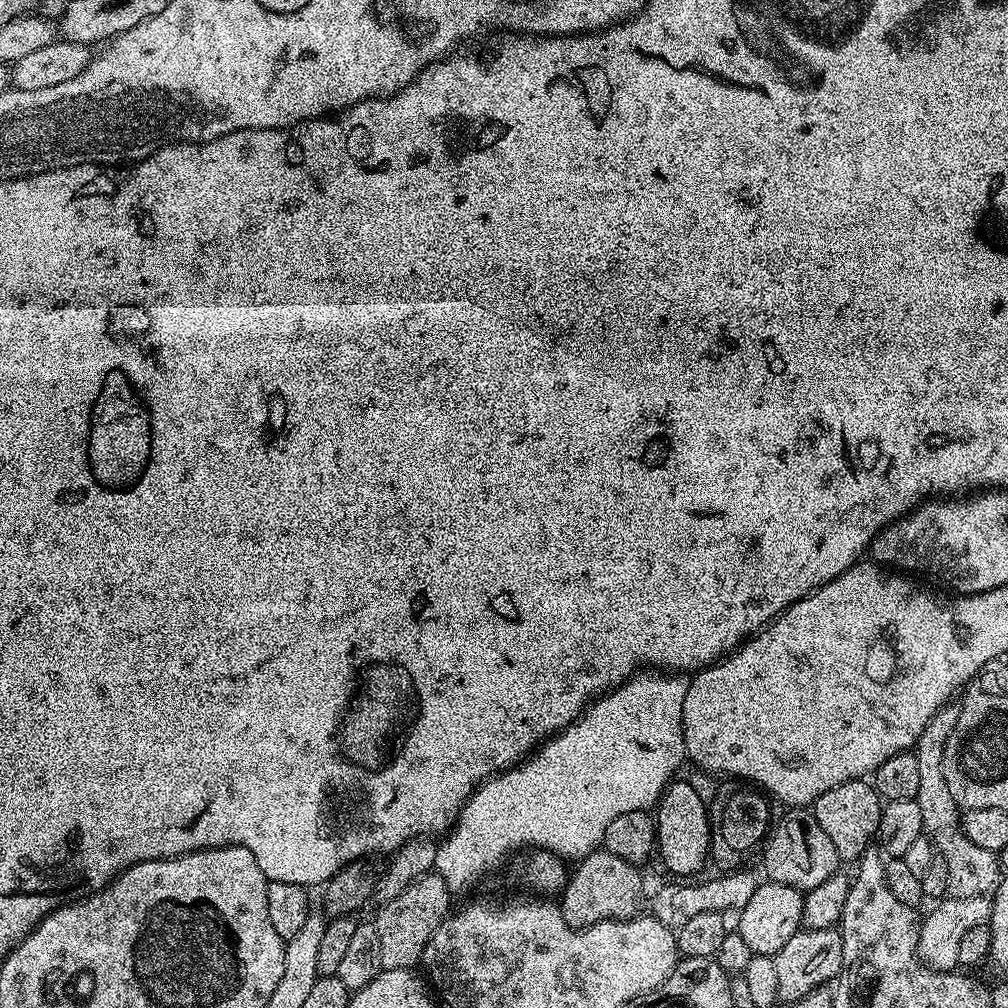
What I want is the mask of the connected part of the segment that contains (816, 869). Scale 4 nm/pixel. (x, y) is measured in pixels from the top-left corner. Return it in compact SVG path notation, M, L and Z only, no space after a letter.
M796 806L785 812L788 813L780 821L775 821L763 845L764 868L768 871L767 879L771 883L794 886L805 893L814 886L822 886L822 882L826 882L826 878L830 878L841 867L842 861L838 850L834 850L834 842L830 842L826 830L818 826L811 811Z

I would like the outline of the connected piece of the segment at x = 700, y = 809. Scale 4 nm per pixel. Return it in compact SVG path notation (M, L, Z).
M683 778L673 779L672 783L668 785L667 788L664 789L664 793L659 798L659 801L654 809L654 823L656 825L656 848L658 849L658 856L660 852L660 860L665 864L666 867L669 868L670 871L673 872L673 877L676 878L692 878L696 871L699 870L700 867L703 866L704 863L709 863L710 860L710 849L712 846L712 827L709 824L709 805L704 804L702 802L702 798L698 798L698 793L690 787L688 783L686 783Z

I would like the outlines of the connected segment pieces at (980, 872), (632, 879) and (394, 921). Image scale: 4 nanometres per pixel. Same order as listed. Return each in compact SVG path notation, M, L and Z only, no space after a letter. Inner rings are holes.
M937 714L916 739L914 745L914 755L918 762L916 801L918 806L922 806L925 833L930 837L938 855L946 858L946 871L950 874L948 896L958 898L988 896L1002 879L997 853L982 850L982 846L974 846L974 842L966 838L962 827L962 809L957 804L954 794L950 794L950 786L946 786L946 778L942 770L946 742L955 725L955 719L943 720L943 715Z
M603 850L591 852L571 869L563 892L559 893L560 913L570 927L577 930L603 920L628 920L641 911L644 880L637 865ZM577 867L577 868L576 868Z
M429 874L410 882L398 898L379 905L380 913L374 917L378 930L378 954L380 955L381 969L407 968L415 969L424 959L424 951L434 934L438 930L444 917L449 915L448 899L450 893L446 882L435 874Z

